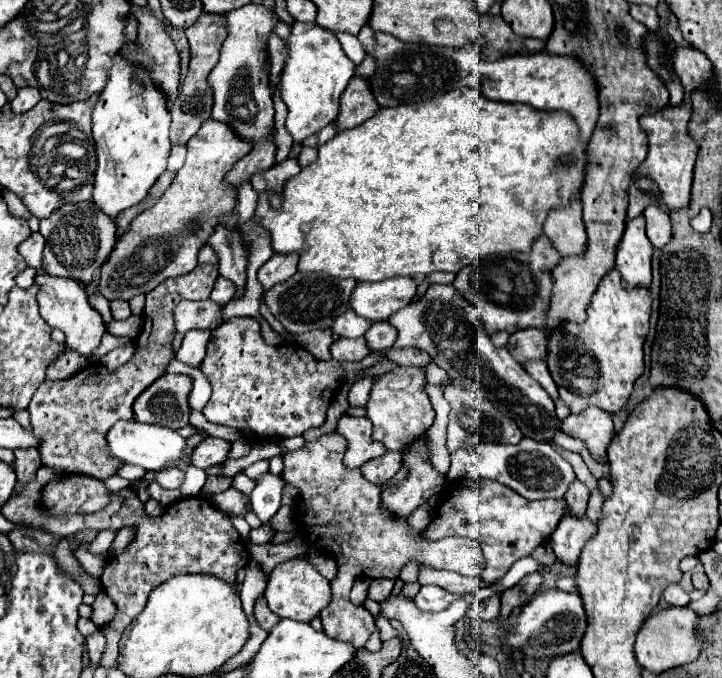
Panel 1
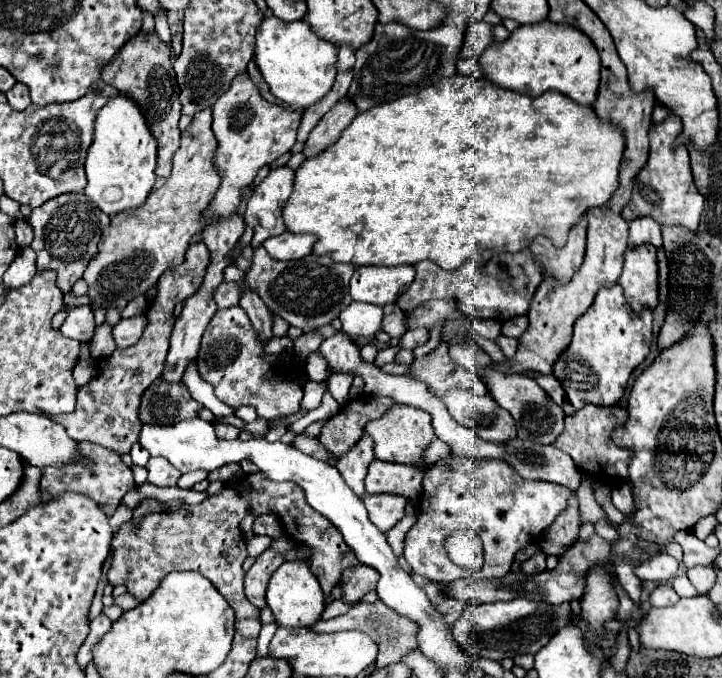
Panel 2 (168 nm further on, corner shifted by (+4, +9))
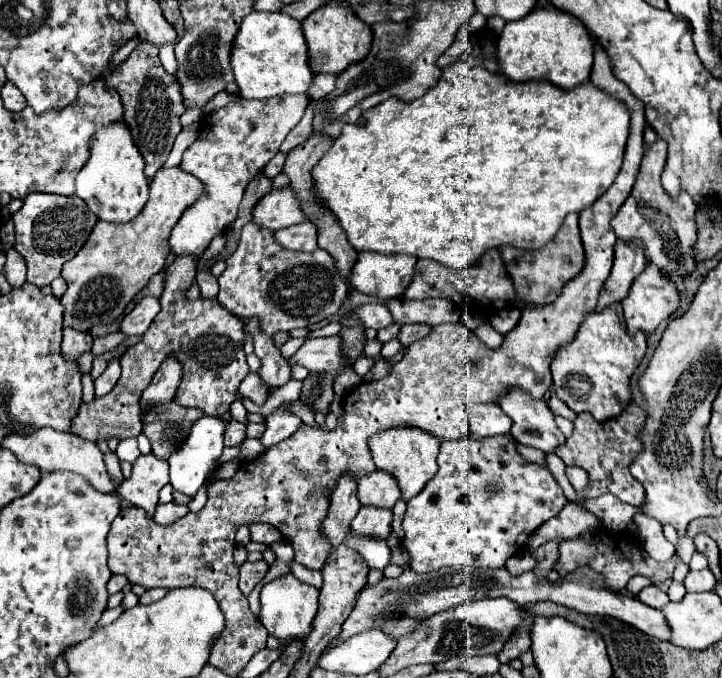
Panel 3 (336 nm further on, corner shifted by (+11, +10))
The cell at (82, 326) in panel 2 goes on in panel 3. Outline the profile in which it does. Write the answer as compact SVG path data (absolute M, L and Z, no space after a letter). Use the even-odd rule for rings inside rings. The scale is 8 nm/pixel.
M71 327L63 329L63 341L61 341L61 353L63 357L67 357L69 361L79 361L79 357L87 351L91 351L93 339L87 333L75 331Z

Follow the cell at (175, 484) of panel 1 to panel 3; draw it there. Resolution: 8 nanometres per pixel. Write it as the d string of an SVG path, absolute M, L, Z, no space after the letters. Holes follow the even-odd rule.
M153 453L139 455L137 461L133 461L131 477L125 479L119 485L117 495L127 499L131 505L145 509L147 517L153 519L155 507L157 507L157 499L159 499L159 491L163 489L163 485L169 483L169 477L161 475L163 467L165 467L165 471L169 475L167 461L157 459Z

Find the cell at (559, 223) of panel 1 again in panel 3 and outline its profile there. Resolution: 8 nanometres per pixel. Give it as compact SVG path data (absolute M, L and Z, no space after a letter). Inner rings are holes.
M569 213L561 225L561 229L557 231L557 235L553 237L553 241L549 241L549 245L545 245L541 251L519 251L513 249L509 245L501 245L501 257L505 263L505 269L509 273L509 277L513 279L515 285L515 293L517 293L517 307L525 309L529 305L549 305L553 303L563 285L571 279L575 279L583 267L585 267L585 249L581 243L581 235L579 235L579 215L577 213Z

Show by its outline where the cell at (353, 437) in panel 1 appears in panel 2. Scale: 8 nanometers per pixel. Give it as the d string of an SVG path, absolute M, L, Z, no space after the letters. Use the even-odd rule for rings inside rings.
M364 434L360 442L348 450L348 454L340 456L336 460L336 468L342 474L344 482L358 494L364 494L364 476L368 470L368 464L374 460L374 450L372 450L372 440Z

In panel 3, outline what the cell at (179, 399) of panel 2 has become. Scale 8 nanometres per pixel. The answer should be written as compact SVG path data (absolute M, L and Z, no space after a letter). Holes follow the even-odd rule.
M175 401L167 405L157 405L143 415L143 433L151 441L153 453L167 461L173 449L181 447L181 441L189 435L193 421L201 419L201 409L179 407Z

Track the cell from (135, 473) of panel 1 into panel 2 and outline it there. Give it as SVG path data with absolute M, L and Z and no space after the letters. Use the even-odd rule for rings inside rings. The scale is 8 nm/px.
M134 444L134 446L132 446L130 456L132 456L132 462L134 462L136 466L146 466L146 462L148 462L148 458L150 458L150 454L148 454L140 444Z

